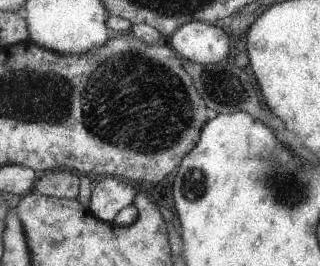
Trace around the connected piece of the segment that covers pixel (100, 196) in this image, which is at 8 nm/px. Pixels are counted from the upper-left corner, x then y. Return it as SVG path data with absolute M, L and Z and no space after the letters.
M121 176L101 178L90 190L88 209L101 222L111 223L119 210L133 204L137 189Z

